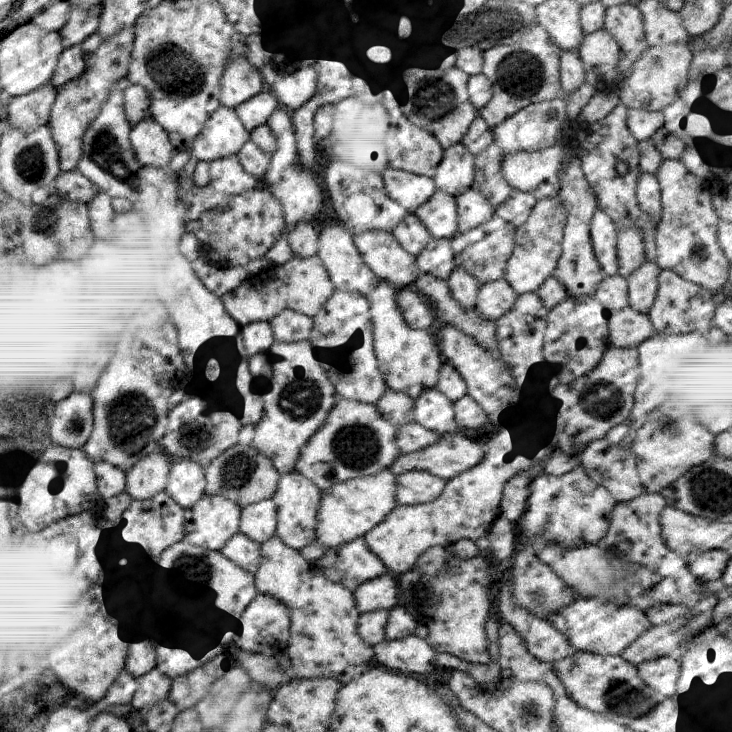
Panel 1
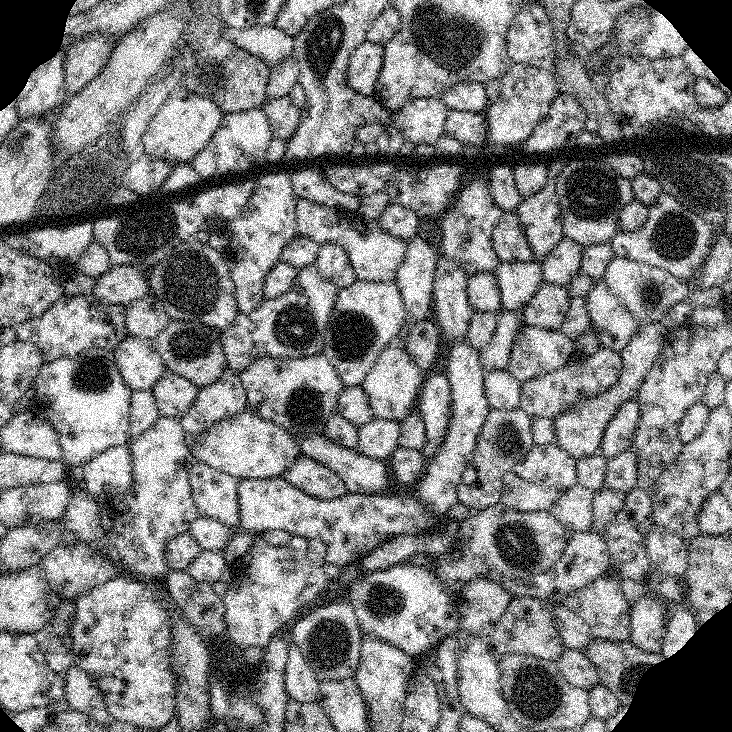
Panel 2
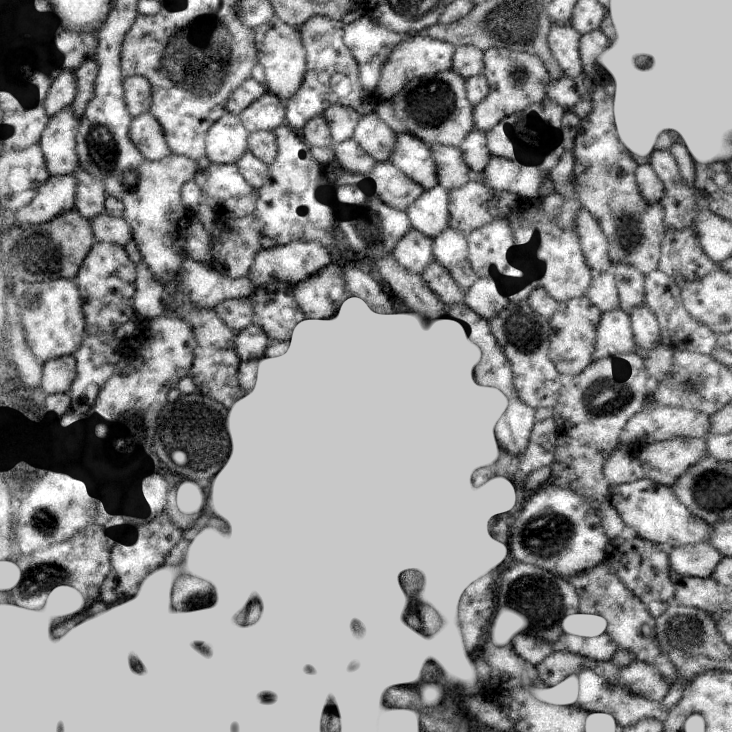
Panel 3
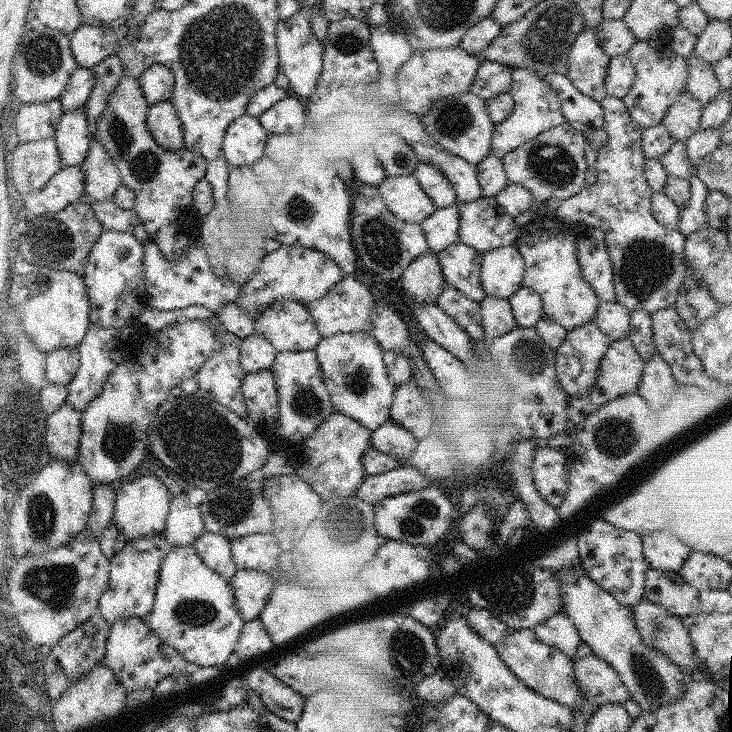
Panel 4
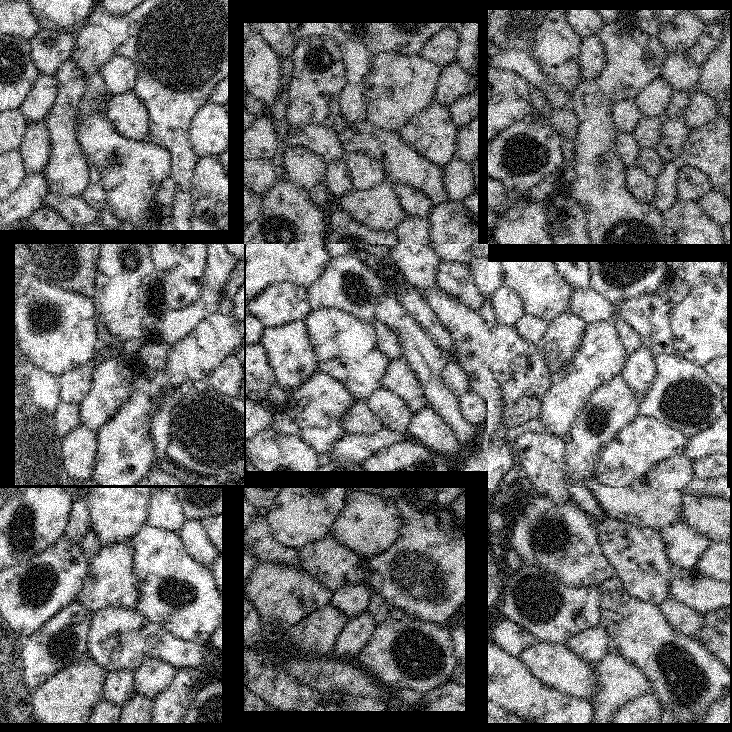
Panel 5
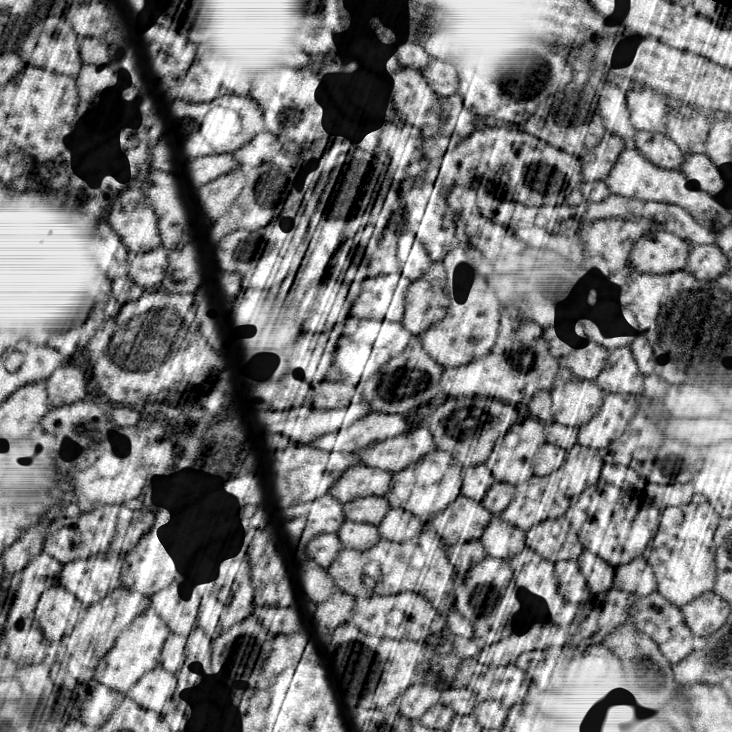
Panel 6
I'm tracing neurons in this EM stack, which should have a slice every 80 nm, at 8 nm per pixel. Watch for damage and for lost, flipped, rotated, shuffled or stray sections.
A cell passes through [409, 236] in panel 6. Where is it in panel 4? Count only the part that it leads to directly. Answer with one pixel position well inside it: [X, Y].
[255, 353]

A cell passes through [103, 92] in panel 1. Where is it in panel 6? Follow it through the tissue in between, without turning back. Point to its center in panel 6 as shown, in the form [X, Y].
[662, 151]

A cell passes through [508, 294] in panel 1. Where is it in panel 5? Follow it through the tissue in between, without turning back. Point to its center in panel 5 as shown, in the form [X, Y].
[485, 274]

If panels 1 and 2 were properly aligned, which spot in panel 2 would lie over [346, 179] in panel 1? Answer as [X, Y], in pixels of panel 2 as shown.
[477, 195]

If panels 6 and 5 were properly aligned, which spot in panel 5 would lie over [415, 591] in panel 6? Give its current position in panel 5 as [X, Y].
[539, 228]

